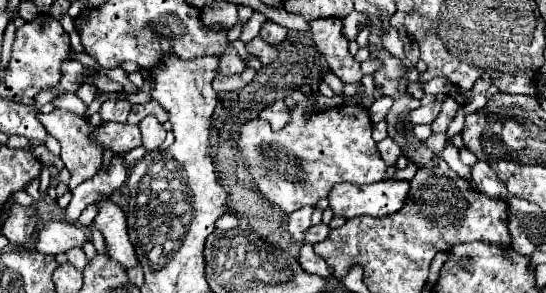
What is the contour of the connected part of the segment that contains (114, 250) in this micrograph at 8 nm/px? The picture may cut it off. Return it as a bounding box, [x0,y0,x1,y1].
[94,198,138,270]

